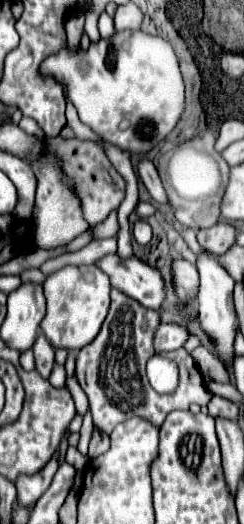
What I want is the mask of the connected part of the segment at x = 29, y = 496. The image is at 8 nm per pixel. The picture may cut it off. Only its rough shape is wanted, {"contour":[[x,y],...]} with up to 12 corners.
{"contour":[[58,454],[38,472],[22,476],[16,484],[20,504],[38,502],[48,490],[56,470]]}

